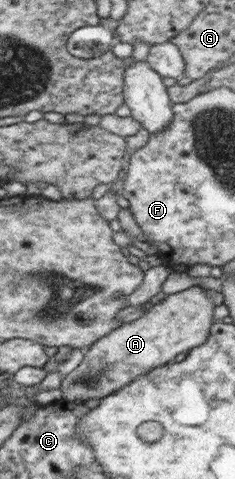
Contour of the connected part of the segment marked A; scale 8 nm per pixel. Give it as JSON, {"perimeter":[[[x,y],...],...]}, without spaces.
{"perimeter":[[[194,286],[176,294],[169,294],[159,303],[148,308],[140,318],[121,324],[119,328],[100,338],[84,350],[80,365],[62,376],[59,388],[64,401],[84,402],[91,398],[102,399],[116,390],[124,389],[136,377],[150,370],[168,365],[177,354],[190,352],[204,344],[214,319],[214,300],[204,294],[204,288]]]}

